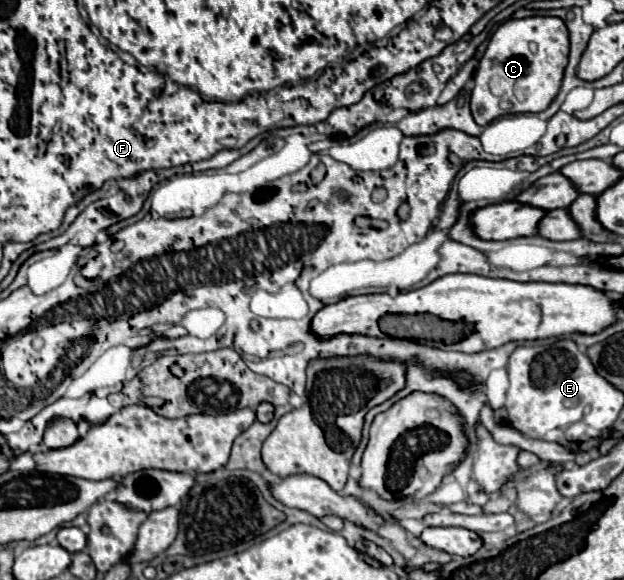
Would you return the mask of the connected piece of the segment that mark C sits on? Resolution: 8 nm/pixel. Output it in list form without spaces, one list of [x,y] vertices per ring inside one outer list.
[[[533,16],[507,20],[491,36],[485,54],[475,70],[471,90],[471,114],[479,126],[507,114],[543,112],[561,88],[569,54],[569,32],[561,18]]]

